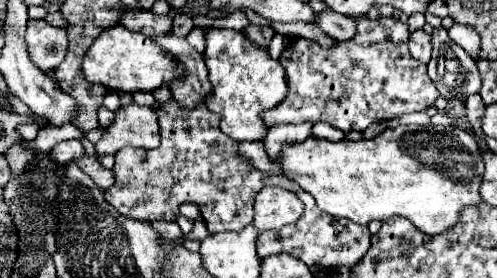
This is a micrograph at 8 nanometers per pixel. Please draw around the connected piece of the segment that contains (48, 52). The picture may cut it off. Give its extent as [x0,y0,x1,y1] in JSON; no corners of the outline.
[25,20,69,72]

